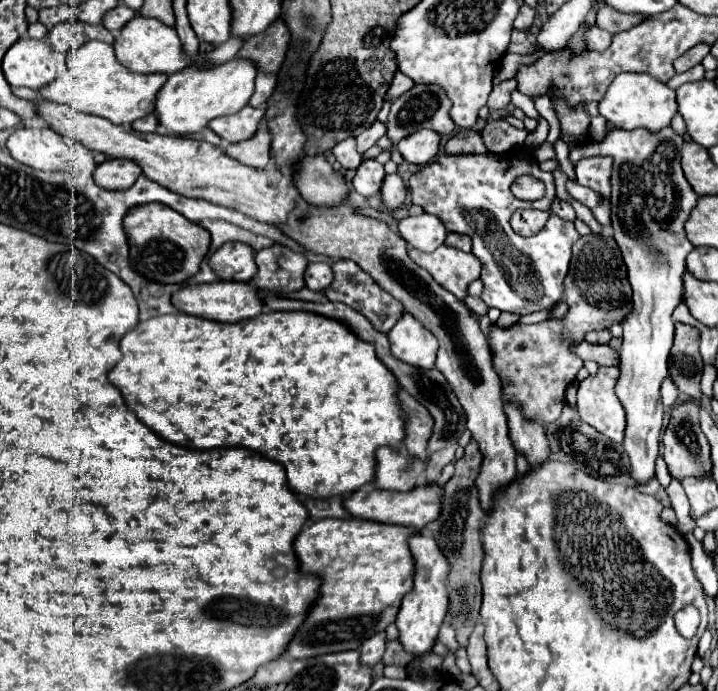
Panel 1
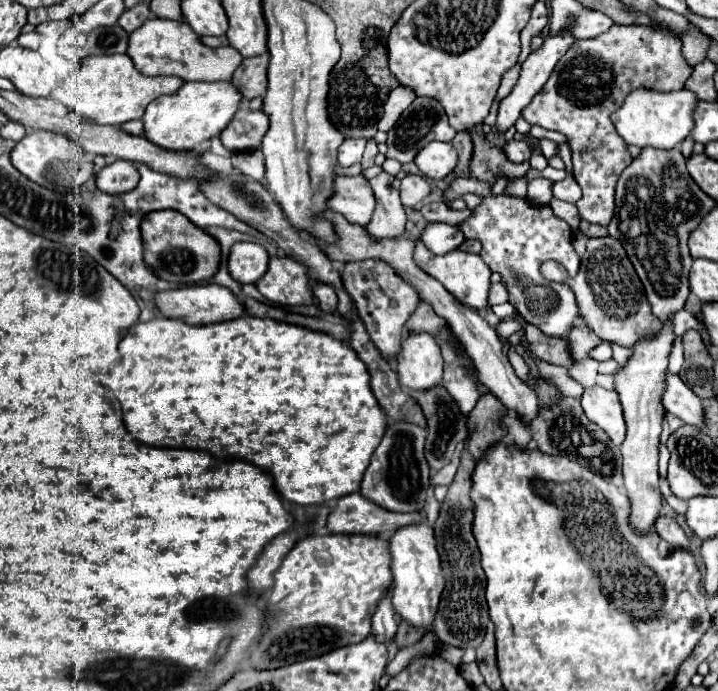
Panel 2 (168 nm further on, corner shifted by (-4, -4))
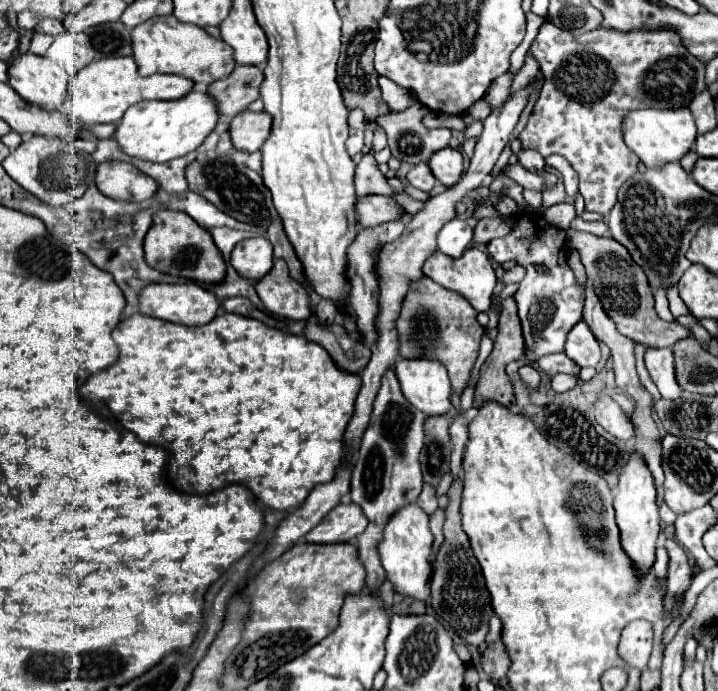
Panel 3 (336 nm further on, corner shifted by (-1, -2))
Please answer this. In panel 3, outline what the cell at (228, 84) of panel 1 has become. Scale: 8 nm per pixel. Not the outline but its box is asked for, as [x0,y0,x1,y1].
[114,89,218,163]

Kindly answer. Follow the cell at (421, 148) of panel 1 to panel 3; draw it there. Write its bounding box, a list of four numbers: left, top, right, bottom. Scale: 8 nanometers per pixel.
[428,147,462,187]

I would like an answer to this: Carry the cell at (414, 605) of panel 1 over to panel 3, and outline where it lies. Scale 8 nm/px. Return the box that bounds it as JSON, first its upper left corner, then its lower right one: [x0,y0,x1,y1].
[378,503,432,599]

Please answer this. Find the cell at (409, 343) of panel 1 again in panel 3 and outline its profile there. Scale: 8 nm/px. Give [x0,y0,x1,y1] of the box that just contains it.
[396,359,452,417]

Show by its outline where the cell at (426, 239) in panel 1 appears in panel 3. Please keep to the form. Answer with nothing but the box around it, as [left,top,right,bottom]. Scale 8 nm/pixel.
[438,219,472,257]

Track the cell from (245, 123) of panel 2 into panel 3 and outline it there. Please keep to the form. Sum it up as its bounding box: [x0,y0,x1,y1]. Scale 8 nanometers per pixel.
[230,111,272,153]

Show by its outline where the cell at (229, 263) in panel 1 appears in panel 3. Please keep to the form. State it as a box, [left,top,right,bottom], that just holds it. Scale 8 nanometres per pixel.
[230,237,274,281]

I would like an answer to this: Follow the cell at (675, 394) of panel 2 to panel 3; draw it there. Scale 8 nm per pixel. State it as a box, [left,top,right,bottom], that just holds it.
[644,347,682,399]

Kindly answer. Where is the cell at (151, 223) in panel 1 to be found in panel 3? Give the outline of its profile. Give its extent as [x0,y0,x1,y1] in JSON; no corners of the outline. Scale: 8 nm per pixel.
[144,211,226,283]

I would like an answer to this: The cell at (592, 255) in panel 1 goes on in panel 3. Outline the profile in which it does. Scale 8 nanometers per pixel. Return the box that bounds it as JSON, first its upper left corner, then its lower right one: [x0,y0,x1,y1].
[566,229,694,347]

